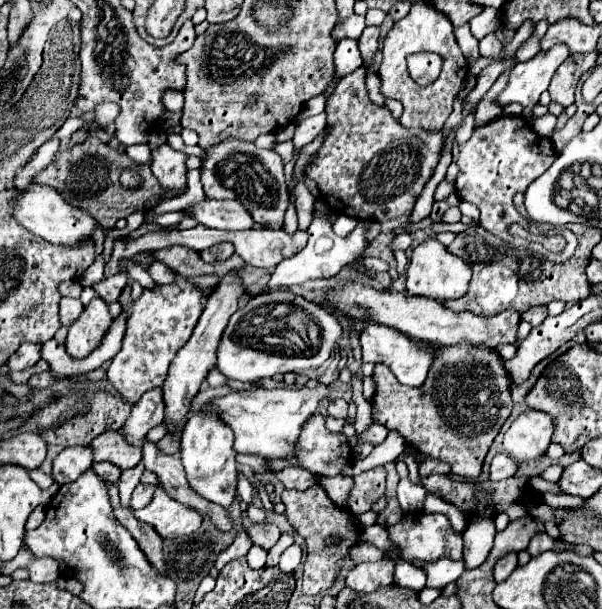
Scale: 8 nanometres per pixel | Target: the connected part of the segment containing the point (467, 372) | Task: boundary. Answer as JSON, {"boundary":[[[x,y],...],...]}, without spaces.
{"boundary":[[[431,344],[431,350],[435,350],[435,364],[431,364],[431,370],[427,374],[427,380],[423,386],[411,388],[405,384],[397,384],[397,378],[389,372],[389,366],[375,366],[373,380],[377,384],[373,402],[373,418],[381,424],[385,424],[389,430],[399,430],[409,442],[409,446],[417,448],[429,458],[443,460],[451,466],[453,474],[465,476],[475,480],[481,474],[483,458],[495,440],[499,428],[509,418],[513,410],[511,400],[511,382],[507,382],[507,374],[503,374],[503,358],[497,350],[487,350],[485,346],[447,346],[447,348],[435,348]]]}

